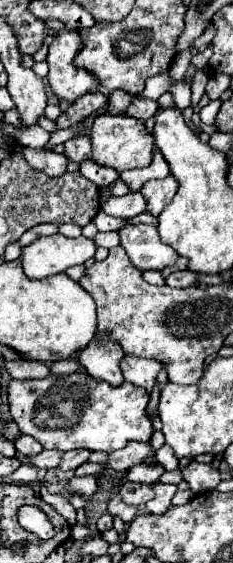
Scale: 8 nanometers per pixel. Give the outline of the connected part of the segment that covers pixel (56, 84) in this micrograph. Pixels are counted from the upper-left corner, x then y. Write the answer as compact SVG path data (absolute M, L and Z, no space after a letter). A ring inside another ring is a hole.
M73 29L59 31L55 41L49 45L47 81L53 93L65 101L73 101L85 93L97 93L97 77L73 65L73 57L79 47L81 37Z

